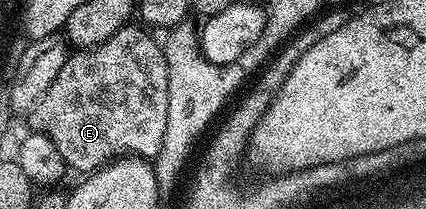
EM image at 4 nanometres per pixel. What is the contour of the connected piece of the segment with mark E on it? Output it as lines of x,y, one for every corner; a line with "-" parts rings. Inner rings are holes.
130,22
111,34
107,42
74,51
63,62
63,70
55,74
47,94
28,113
32,131
47,134
72,171
74,168
80,174
88,174
118,158
156,158
159,154
167,130
167,62
164,47
158,41
156,44
152,35
152,31

